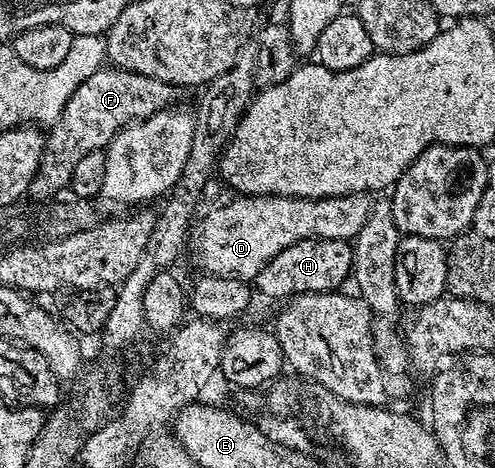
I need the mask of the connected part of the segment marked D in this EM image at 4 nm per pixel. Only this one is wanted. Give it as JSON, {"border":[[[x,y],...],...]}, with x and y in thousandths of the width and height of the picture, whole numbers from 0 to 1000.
{"border":[[[509,415],[505,419],[475,419],[469,432],[459,432],[453,440],[442,440],[410,476],[402,483],[402,494],[392,494],[390,517],[394,509],[394,551],[402,558],[402,568],[426,590],[444,594],[487,594],[493,598],[511,598],[519,590],[519,581],[527,581],[527,573],[552,556],[552,547],[560,547],[560,538],[568,538],[578,526],[600,521],[618,509],[671,509],[673,513],[689,513],[691,509],[715,513],[729,496],[729,487],[737,479],[737,470],[749,459],[754,438],[752,425],[741,415],[699,415],[697,419],[673,419],[671,423],[578,423],[576,419],[560,419],[558,415]]]}

